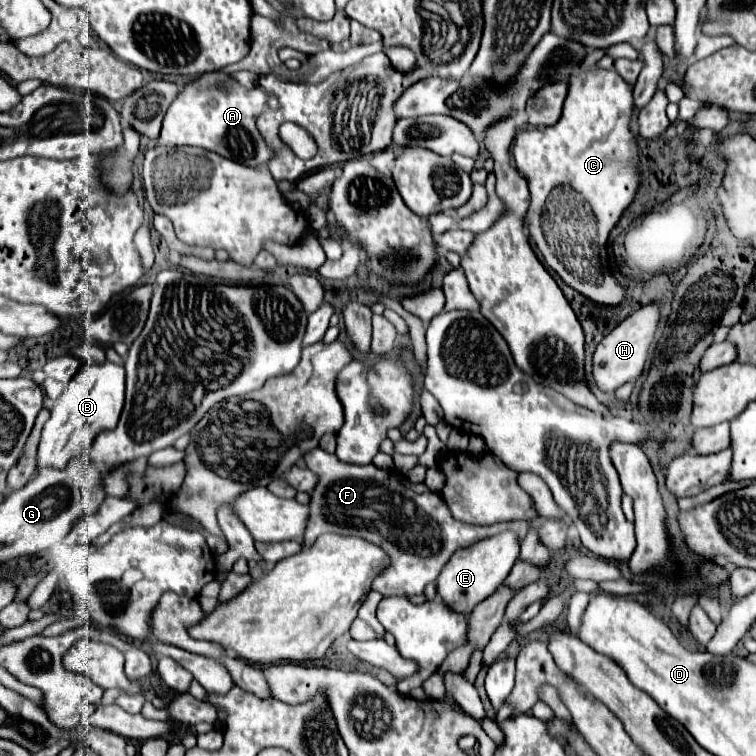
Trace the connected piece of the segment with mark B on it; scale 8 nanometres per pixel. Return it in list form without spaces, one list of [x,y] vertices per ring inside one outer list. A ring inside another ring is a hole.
[[[103,361],[101,365],[83,365],[69,385],[63,389],[61,397],[51,409],[51,417],[43,427],[37,465],[39,467],[65,467],[71,457],[83,453],[83,449],[93,445],[95,435],[101,429],[113,429],[119,421],[125,397],[125,369],[123,365]]]

